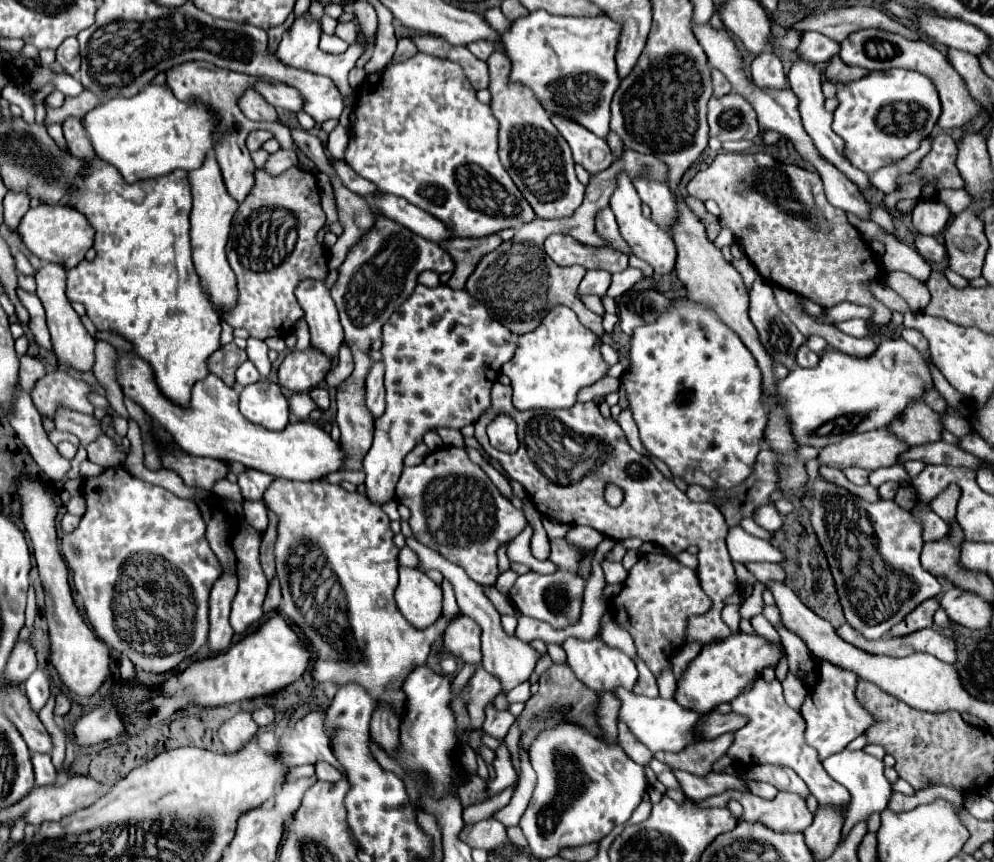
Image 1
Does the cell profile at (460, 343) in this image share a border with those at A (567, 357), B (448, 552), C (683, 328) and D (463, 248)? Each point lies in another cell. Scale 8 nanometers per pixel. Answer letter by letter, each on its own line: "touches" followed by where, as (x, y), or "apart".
A: touches (512, 356)
B: touches (397, 481)
C: apart
D: touches (455, 288)

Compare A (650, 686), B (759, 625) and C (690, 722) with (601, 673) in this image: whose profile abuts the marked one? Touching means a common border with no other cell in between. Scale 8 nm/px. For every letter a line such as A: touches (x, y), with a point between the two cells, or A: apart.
A: touches (637, 672)
B: apart
C: touches (621, 687)

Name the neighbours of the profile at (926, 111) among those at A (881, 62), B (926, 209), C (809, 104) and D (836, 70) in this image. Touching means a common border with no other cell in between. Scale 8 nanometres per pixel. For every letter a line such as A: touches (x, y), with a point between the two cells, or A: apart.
A: touches (923, 74)
B: apart
C: touches (843, 148)
D: touches (854, 80)

